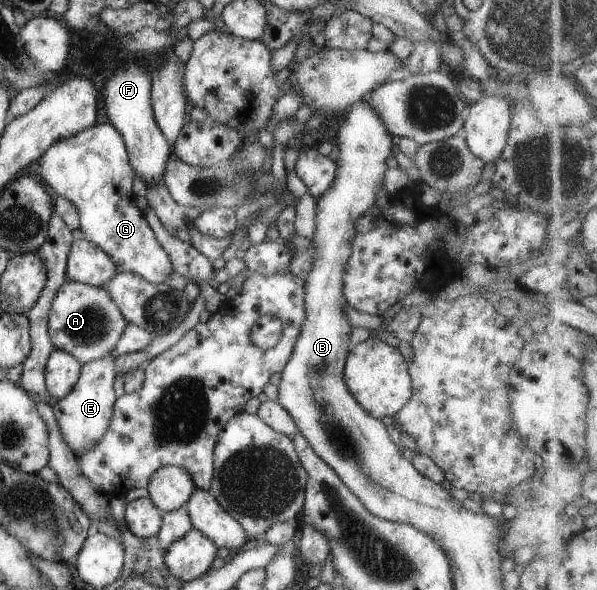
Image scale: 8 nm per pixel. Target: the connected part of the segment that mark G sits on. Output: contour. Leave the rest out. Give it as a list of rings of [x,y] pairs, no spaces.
[[[96,123],[60,141],[55,141],[30,165],[30,173],[40,183],[48,185],[55,197],[62,196],[71,201],[79,215],[79,228],[83,236],[103,249],[116,264],[117,273],[134,272],[155,284],[170,283],[173,265],[169,253],[162,247],[154,230],[150,227],[144,211],[136,206],[132,183],[136,177],[131,166],[128,150],[122,135],[109,123]]]

